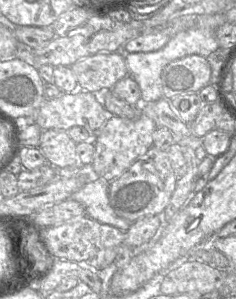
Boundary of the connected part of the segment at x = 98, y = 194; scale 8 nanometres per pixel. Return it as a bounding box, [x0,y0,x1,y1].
[70,179,132,231]

